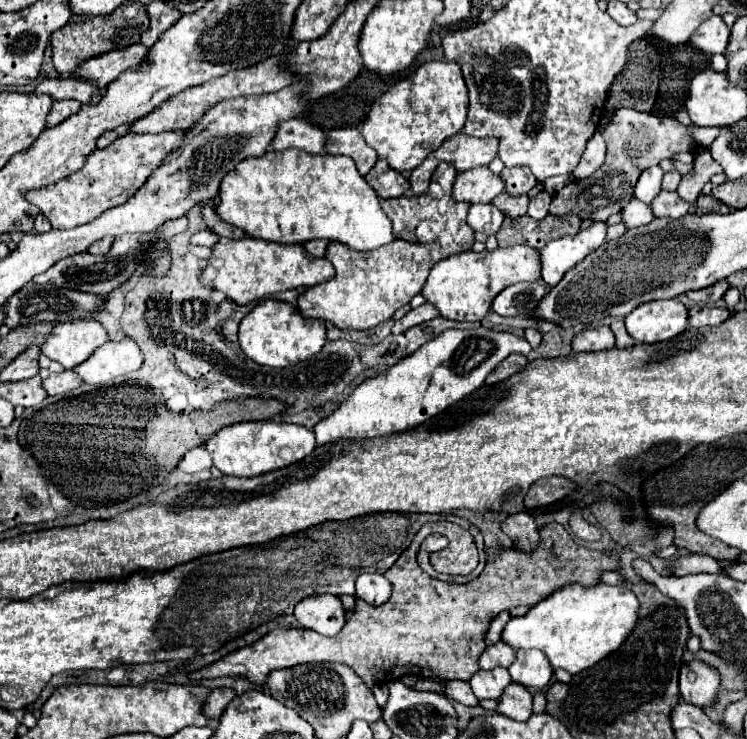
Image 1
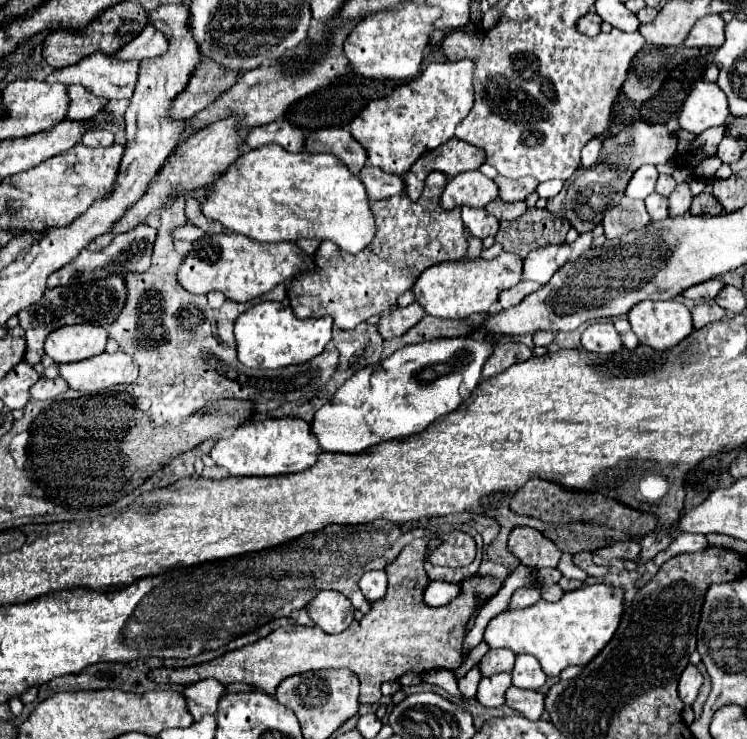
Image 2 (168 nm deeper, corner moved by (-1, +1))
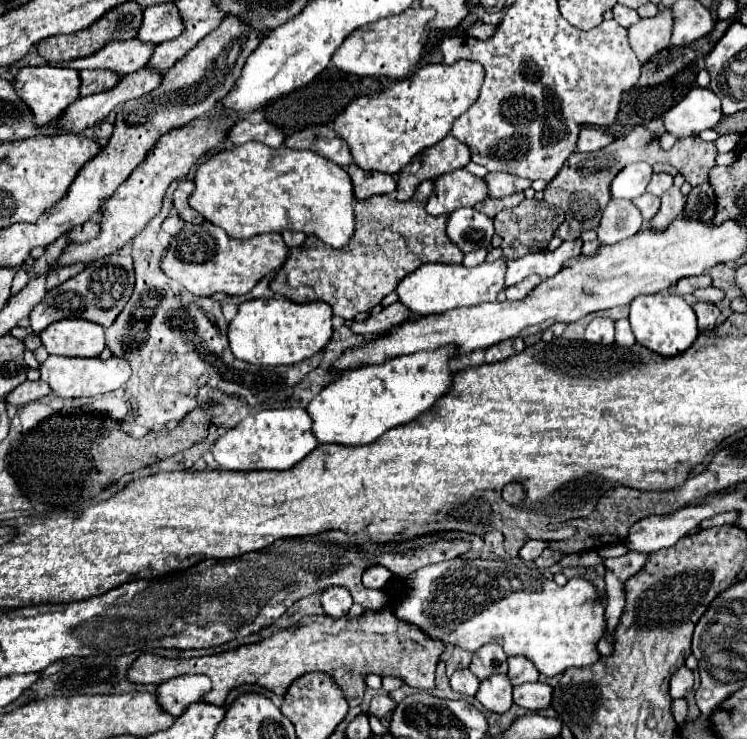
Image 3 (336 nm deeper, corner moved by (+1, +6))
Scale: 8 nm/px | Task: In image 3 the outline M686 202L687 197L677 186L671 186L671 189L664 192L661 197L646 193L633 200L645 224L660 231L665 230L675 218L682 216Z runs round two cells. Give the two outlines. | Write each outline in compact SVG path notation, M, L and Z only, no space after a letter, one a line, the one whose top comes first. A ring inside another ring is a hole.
M671 186L669 191L661 195L661 207L657 211L657 215L646 224L648 227L656 228L657 230L665 230L675 218L682 216L685 210L687 197L677 186Z
M651 193L643 194L633 200L633 204L639 208L645 224L650 223L650 220L657 215L657 211L661 207L660 197Z

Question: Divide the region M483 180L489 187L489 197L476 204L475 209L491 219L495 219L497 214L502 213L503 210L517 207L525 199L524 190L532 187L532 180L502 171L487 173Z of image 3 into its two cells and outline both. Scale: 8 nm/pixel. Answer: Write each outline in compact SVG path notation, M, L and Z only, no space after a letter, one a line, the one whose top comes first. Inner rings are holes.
M502 171L487 173L483 180L489 187L489 197L496 199L505 198L505 196L511 196L511 194L523 193L524 190L532 187L532 180Z
M523 193L511 194L511 196L505 196L505 198L485 198L483 202L476 204L475 209L480 210L483 214L486 214L491 219L495 219L497 214L502 213L503 210L513 209L525 199Z

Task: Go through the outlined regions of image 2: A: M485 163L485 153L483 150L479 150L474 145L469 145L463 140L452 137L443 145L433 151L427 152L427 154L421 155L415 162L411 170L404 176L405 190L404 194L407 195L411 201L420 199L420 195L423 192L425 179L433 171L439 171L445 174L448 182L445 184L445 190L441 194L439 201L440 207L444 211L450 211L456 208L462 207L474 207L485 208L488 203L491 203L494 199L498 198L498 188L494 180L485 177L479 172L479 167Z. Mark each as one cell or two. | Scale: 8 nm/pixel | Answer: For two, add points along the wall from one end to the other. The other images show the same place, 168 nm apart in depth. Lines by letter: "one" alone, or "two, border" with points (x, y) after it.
A: two, border (477, 170), (471, 169), (458, 172), (448, 180)

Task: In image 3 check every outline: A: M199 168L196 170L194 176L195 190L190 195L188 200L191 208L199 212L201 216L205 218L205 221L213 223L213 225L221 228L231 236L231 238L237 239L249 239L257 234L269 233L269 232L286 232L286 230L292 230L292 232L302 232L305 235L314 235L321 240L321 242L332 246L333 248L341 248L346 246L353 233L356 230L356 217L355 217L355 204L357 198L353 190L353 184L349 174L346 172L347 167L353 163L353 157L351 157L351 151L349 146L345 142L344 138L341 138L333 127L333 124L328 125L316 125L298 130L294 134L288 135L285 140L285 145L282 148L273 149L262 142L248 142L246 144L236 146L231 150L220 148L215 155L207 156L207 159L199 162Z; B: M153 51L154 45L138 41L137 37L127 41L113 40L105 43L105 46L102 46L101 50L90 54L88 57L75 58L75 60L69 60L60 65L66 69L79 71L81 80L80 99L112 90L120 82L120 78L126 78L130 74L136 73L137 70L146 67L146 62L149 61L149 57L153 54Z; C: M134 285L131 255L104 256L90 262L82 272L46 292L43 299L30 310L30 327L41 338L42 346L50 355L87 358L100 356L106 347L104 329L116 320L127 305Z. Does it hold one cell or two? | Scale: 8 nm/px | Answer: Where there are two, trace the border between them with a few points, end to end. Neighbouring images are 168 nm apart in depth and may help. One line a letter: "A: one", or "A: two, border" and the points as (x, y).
A: two, border (284, 145), (298, 150), (309, 149), (345, 169)
B: two, border (79, 71), (85, 68), (104, 69), (115, 72), (120, 77)
C: two, border (104, 328), (99, 323), (94, 323), (88, 319), (69, 317), (54, 321), (37, 334)

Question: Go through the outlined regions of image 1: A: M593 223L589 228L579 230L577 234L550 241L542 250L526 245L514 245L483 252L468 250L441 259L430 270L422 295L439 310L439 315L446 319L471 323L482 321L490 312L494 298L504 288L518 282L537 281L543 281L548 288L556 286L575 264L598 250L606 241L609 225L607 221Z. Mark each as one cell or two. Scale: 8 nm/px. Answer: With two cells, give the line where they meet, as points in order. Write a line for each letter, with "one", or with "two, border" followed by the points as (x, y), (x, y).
A: two, border (540, 250), (540, 265), (541, 280)

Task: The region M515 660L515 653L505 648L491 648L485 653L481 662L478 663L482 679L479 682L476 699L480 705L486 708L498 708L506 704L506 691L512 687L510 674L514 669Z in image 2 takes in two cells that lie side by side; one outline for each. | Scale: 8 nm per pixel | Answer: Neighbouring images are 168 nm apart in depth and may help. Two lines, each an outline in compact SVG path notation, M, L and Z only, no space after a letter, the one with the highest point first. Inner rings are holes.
M491 648L478 663L482 676L491 677L498 673L512 673L516 655L505 648Z
M510 673L482 676L476 694L477 702L486 708L498 708L506 704L506 691L512 687Z

